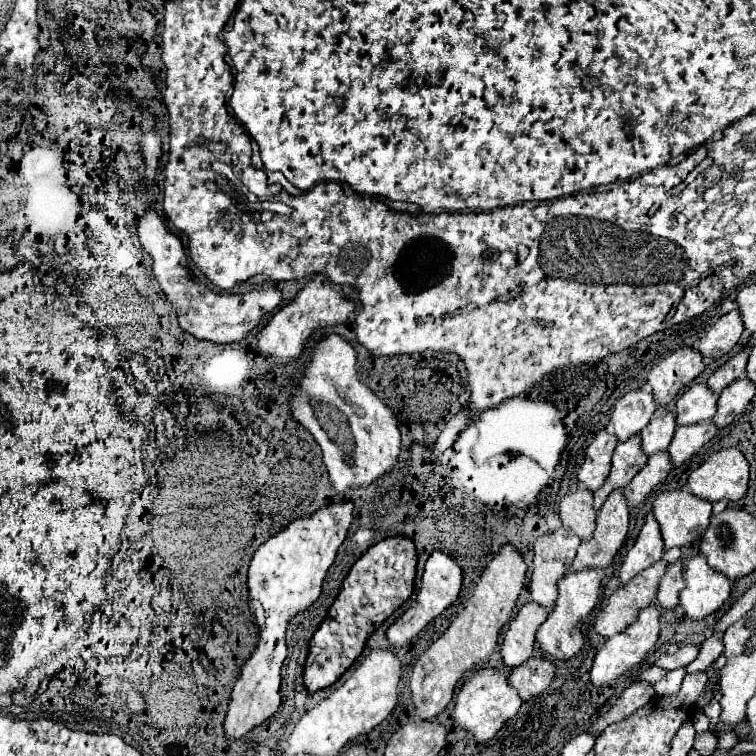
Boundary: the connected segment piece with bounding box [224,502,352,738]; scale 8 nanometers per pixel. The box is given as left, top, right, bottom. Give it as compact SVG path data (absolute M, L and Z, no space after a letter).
M352 502L332 504L318 510L310 518L290 522L254 554L248 570L248 590L250 610L260 628L260 640L232 688L224 720L226 738L242 738L248 730L270 718L280 706L280 668L286 658L288 622L318 600L324 576L336 560L336 552L346 538L350 522Z

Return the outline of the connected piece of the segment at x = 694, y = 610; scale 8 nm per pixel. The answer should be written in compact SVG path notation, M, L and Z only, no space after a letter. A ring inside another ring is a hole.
M702 554L684 562L682 576L686 588L680 592L680 606L692 620L714 614L730 596L730 580L712 570Z

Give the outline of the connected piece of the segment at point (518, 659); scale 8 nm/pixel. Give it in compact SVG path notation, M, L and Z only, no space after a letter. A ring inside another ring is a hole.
M528 602L522 606L522 610L516 614L516 618L510 622L508 630L504 632L504 644L502 644L502 658L504 664L510 668L518 668L524 662L528 662L534 654L534 636L540 624L544 624L548 610L540 608L540 604Z

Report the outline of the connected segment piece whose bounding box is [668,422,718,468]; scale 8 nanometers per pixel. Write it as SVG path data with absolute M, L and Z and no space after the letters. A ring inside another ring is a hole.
M712 422L704 424L692 424L684 428L676 428L676 434L668 446L668 454L672 458L674 468L682 466L690 456L694 456L706 442L710 442L716 436L716 428Z

